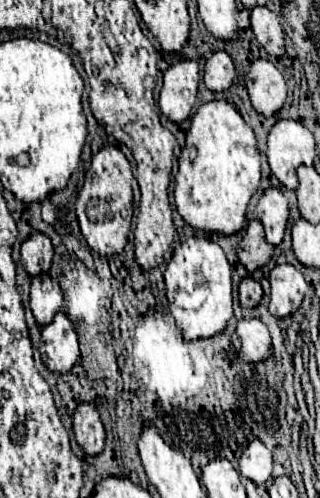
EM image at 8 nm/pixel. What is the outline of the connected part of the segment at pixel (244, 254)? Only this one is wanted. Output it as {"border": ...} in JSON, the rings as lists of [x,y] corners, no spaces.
{"border":[[[251,221],[245,237],[237,249],[239,261],[247,271],[255,271],[259,267],[265,267],[271,261],[273,255],[273,245],[269,245],[265,241],[265,233],[263,233],[263,225],[259,221]]]}

